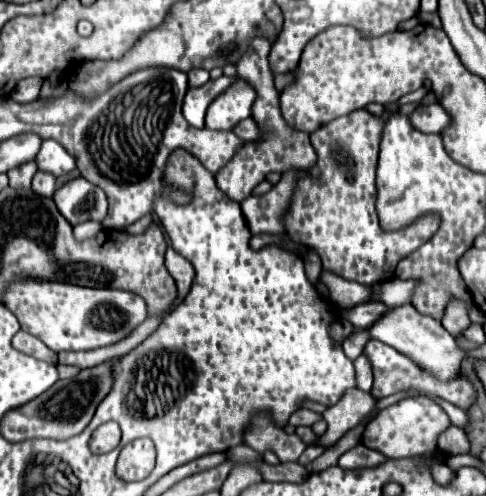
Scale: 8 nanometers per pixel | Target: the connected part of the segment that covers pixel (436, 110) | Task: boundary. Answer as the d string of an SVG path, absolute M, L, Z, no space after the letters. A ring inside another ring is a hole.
M438 102L424 104L424 106L416 108L410 116L412 116L410 118L412 126L426 134L440 134L444 128L448 128L452 124L450 114Z

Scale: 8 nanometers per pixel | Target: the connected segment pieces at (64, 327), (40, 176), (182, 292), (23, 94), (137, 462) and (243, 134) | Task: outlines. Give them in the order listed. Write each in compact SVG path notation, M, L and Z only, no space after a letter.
M16 282L2 304L20 320L22 330L40 338L50 350L94 350L124 340L148 316L142 296L128 290L92 290L56 282Z
M36 172L34 180L32 180L32 190L40 196L52 196L54 194L54 182L56 178L52 174L46 174L46 172Z
M168 246L168 250L166 250L166 256L168 256L168 272L172 274L172 278L176 280L176 288L178 288L178 296L176 296L176 300L172 302L172 306L170 306L170 310L166 312L166 314L170 314L184 298L186 298L186 294L190 292L190 286L192 286L192 280L194 280L194 266L184 258L184 256L180 256L180 254L176 254L176 250L172 248L172 246Z
M26 78L22 80L18 86L16 86L16 102L32 102L32 100L38 100L40 96L40 86L42 86L42 80L40 78Z
M138 438L120 452L118 464L116 464L116 474L122 480L142 480L146 478L156 464L156 450L152 440L148 438Z
M246 118L246 120L242 120L240 124L236 124L236 128L232 130L236 136L240 136L242 140L246 140L246 142L256 142L258 140L258 136L260 136L260 126L256 124L256 120L254 118Z

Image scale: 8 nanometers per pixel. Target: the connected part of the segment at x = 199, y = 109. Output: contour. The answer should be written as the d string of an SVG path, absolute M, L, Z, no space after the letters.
M220 76L216 80L208 80L208 84L200 88L188 88L184 106L182 106L182 114L186 122L194 128L204 128L204 116L208 106L214 102L216 96L228 90L228 86L232 86L232 82L236 80L240 80L240 76Z

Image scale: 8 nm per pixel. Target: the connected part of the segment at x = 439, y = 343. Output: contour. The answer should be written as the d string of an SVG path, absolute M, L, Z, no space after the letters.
M404 304L404 306L396 306L392 308L388 314L382 316L382 320L378 320L372 328L360 332L360 334L350 334L344 342L342 342L342 348L344 352L348 354L350 360L356 360L360 354L362 354L362 348L364 344L370 340L370 338L376 338L392 348L396 348L400 354L408 356L412 362L416 362L420 368L426 368L428 374L436 376L438 380L454 380L460 372L460 362L462 362L462 356L464 352L456 346L456 340L454 336L442 326L440 320L432 318L432 316L424 316L420 314L414 306L410 304Z

